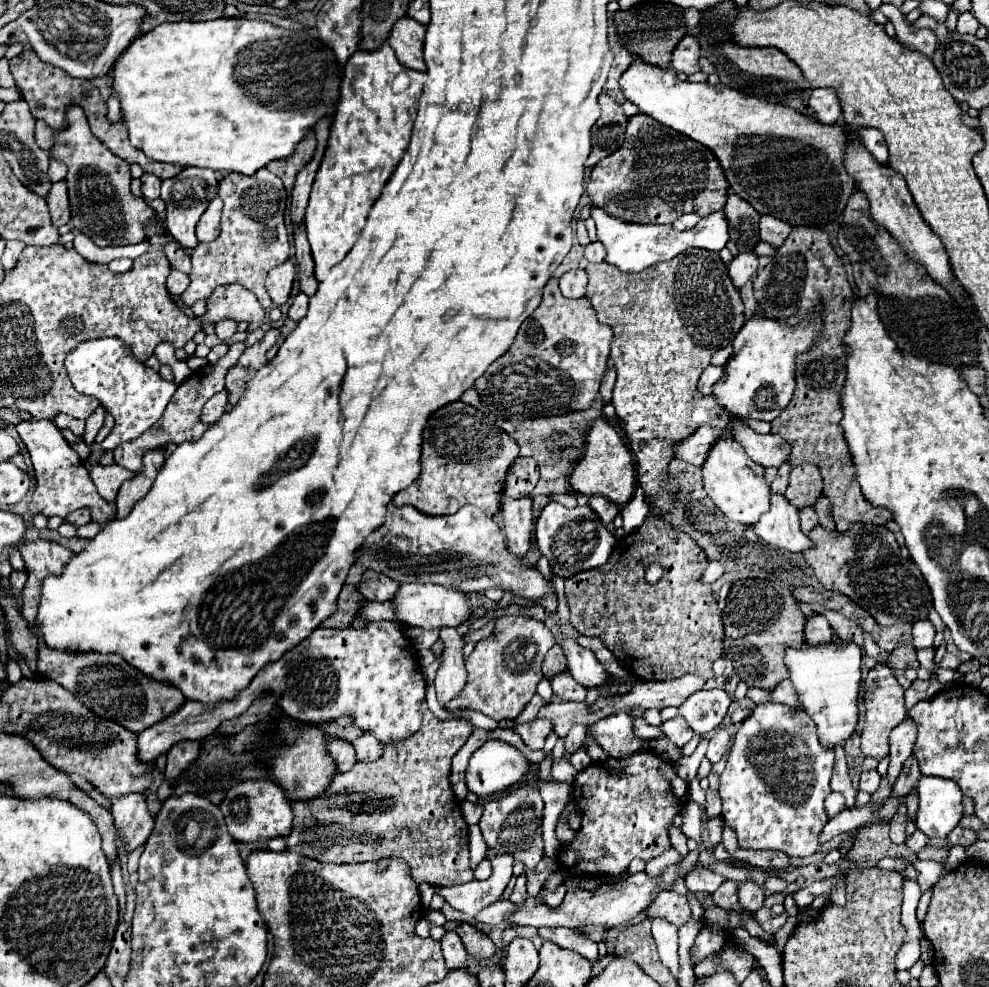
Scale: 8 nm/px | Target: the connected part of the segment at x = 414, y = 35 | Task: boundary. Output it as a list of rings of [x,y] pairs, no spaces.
[[[401,17],[397,25],[393,27],[393,33],[389,37],[389,45],[395,49],[397,59],[401,65],[413,71],[425,71],[423,61],[423,41],[425,41],[427,27],[413,21],[411,17]]]

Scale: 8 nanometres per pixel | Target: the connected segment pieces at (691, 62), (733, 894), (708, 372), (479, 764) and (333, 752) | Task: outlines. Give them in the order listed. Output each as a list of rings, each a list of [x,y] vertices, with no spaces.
[[[687,35],[687,37],[681,39],[681,43],[677,45],[677,49],[673,51],[671,67],[675,71],[681,71],[685,75],[691,75],[691,73],[699,71],[699,59],[701,59],[699,41],[695,37]]]
[[[727,880],[719,886],[713,893],[713,899],[719,907],[727,909],[727,911],[743,911],[743,907],[739,905],[739,897],[737,896],[738,883]]]
[[[709,365],[703,373],[701,373],[701,379],[699,379],[699,391],[705,393],[705,395],[711,395],[711,389],[713,385],[723,377],[723,367],[715,367],[715,365]]]
[[[487,741],[469,759],[467,777],[465,777],[467,779],[467,789],[471,793],[475,793],[477,797],[491,797],[491,795],[501,793],[509,787],[525,783],[527,775],[529,775],[529,769],[531,769],[531,763],[519,749],[515,749],[513,745],[503,743],[503,741]]]
[[[331,739],[331,741],[327,743],[327,753],[333,757],[333,763],[335,763],[335,767],[337,767],[339,773],[349,771],[349,769],[357,763],[357,759],[355,759],[355,749],[353,749],[353,745],[347,743],[347,741]]]

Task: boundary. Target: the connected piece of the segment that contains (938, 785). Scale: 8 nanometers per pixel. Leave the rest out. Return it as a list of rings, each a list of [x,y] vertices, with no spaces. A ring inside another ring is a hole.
[[[921,777],[915,785],[919,793],[917,829],[927,837],[947,837],[963,819],[961,789],[941,777]]]

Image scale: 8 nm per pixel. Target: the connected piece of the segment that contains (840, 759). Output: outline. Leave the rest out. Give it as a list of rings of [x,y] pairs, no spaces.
[[[835,747],[835,769],[833,769],[833,777],[831,777],[831,791],[839,791],[845,795],[847,807],[855,805],[855,797],[857,791],[851,785],[849,773],[847,773],[847,765],[845,765],[845,751],[843,747]]]

